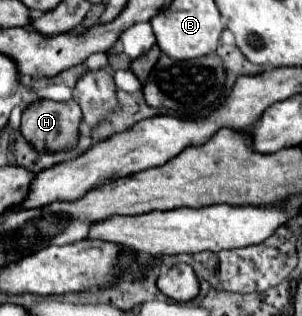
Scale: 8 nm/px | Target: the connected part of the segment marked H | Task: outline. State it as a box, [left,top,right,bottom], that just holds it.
[21,100,81,152]

